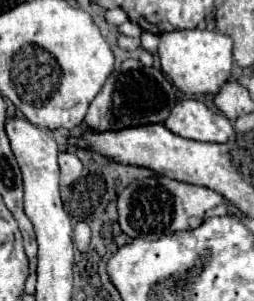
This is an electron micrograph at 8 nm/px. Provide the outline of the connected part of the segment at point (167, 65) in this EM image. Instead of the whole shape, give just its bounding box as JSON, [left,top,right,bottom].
[159,30,233,94]

